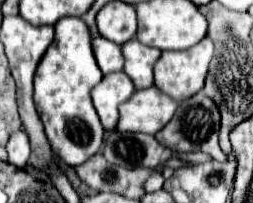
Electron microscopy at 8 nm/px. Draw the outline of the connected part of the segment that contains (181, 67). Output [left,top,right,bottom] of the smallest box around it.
[154,37,214,101]

